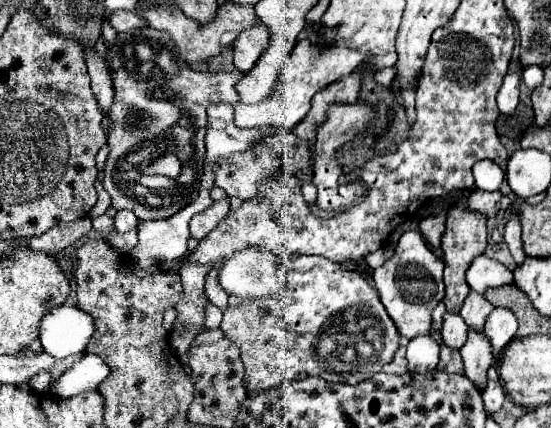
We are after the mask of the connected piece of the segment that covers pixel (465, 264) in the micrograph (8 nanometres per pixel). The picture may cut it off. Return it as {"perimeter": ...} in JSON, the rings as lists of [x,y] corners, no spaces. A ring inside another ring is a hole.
{"perimeter":[[[466,197],[460,199],[452,209],[448,209],[446,217],[446,233],[442,235],[442,251],[444,251],[444,283],[446,283],[446,295],[444,305],[448,313],[460,313],[462,301],[470,293],[470,287],[466,285],[466,271],[472,265],[472,261],[484,253],[486,249],[486,219],[478,217],[478,213],[466,209]]]}

